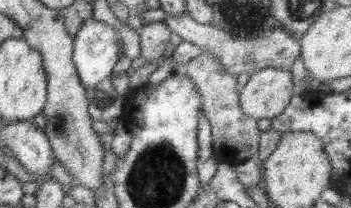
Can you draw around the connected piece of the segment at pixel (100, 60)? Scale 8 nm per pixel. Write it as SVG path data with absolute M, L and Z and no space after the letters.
M95 17L83 22L83 28L74 38L72 60L85 88L95 88L112 77L113 68L120 59L120 48L116 31L108 23Z

